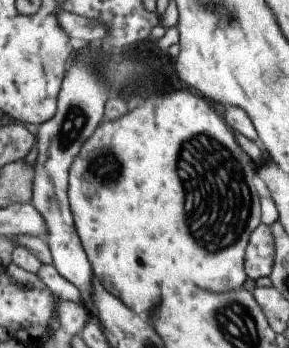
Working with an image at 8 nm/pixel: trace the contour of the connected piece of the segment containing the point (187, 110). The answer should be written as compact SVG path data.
M177 89L169 91L163 95L151 95L145 97L141 105L131 109L119 119L113 121L103 121L89 135L89 139L81 145L79 153L73 157L69 165L67 198L68 207L72 216L75 232L77 233L81 248L91 267L93 276L103 285L107 293L117 297L131 313L135 313L139 319L151 325L151 307L165 297L165 293L171 287L177 285L197 285L207 291L227 291L227 289L237 289L244 283L246 276L244 273L244 250L248 243L248 238L260 221L260 198L253 186L253 175L255 165L251 159L239 149L235 143L233 135L221 121L219 110L206 104L201 98L193 97L188 91Z

